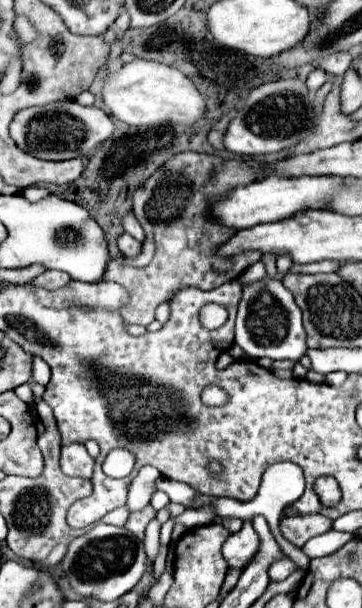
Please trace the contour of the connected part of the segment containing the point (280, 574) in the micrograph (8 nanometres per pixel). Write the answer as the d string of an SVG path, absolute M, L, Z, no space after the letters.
M286 557L286 559L276 561L276 563L268 569L268 575L270 575L270 581L284 581L292 571L296 571L296 565Z

